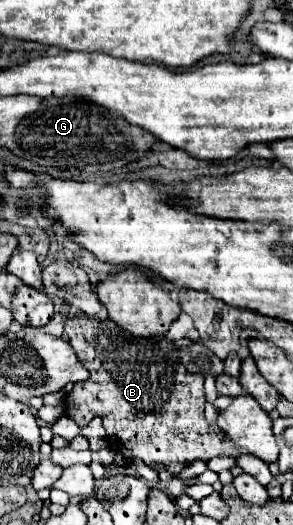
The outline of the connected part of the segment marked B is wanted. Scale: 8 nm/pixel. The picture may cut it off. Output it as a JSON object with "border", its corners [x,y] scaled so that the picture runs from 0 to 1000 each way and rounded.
{"border":[[[304,604],[235,608],[222,615],[222,634],[270,688],[311,710],[311,718],[276,737],[256,737],[229,752],[229,790],[270,813],[297,813],[317,794],[345,794],[365,836],[386,848],[379,851],[386,859],[413,863],[433,874],[481,874],[536,897],[570,893],[584,901],[611,901],[631,890],[645,890],[666,874],[713,878],[727,870],[809,870],[816,855],[802,855],[795,848],[761,848],[761,840],[775,836],[761,821],[747,821],[747,813],[734,810],[713,810],[693,794],[693,775],[700,775],[693,714],[666,714],[666,710],[625,714],[631,699],[611,688],[611,669],[584,657],[570,642],[556,646],[454,642],[413,630],[392,615],[379,615],[379,608],[324,611]]]}

